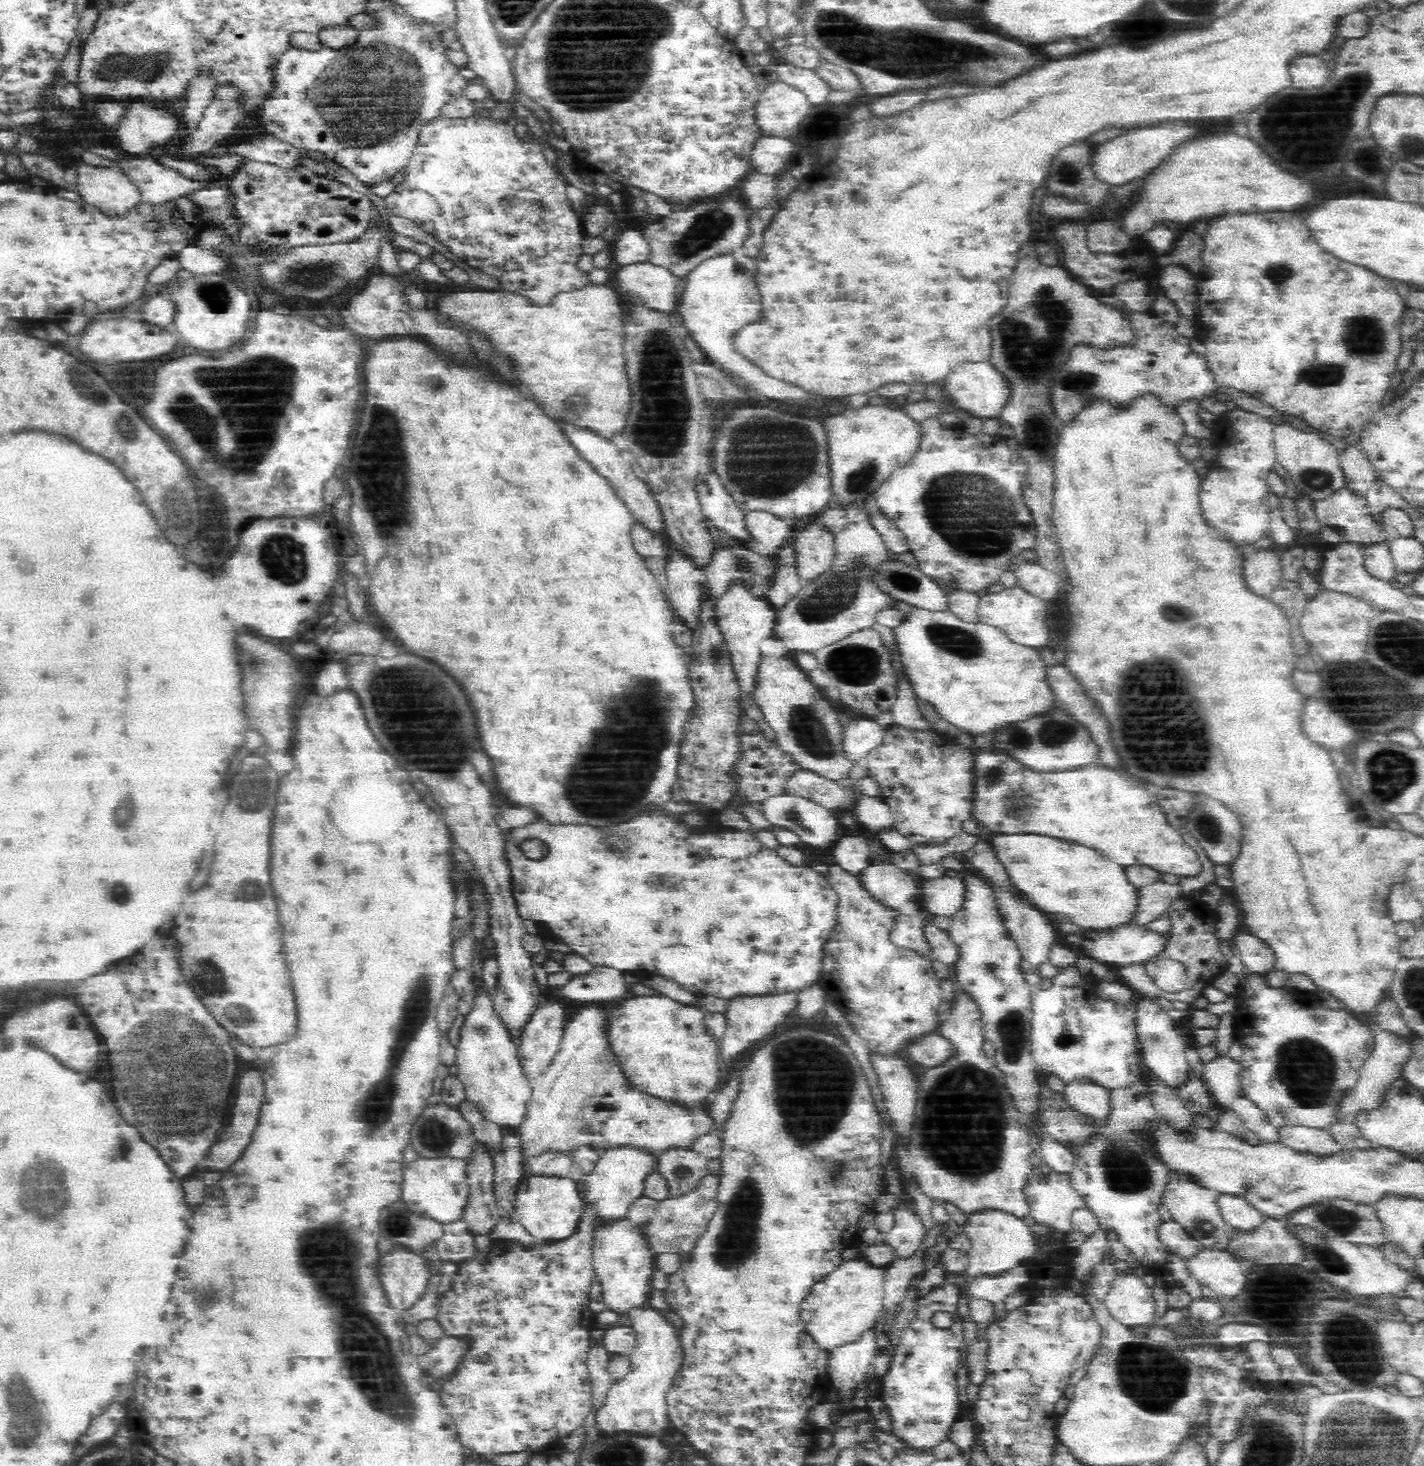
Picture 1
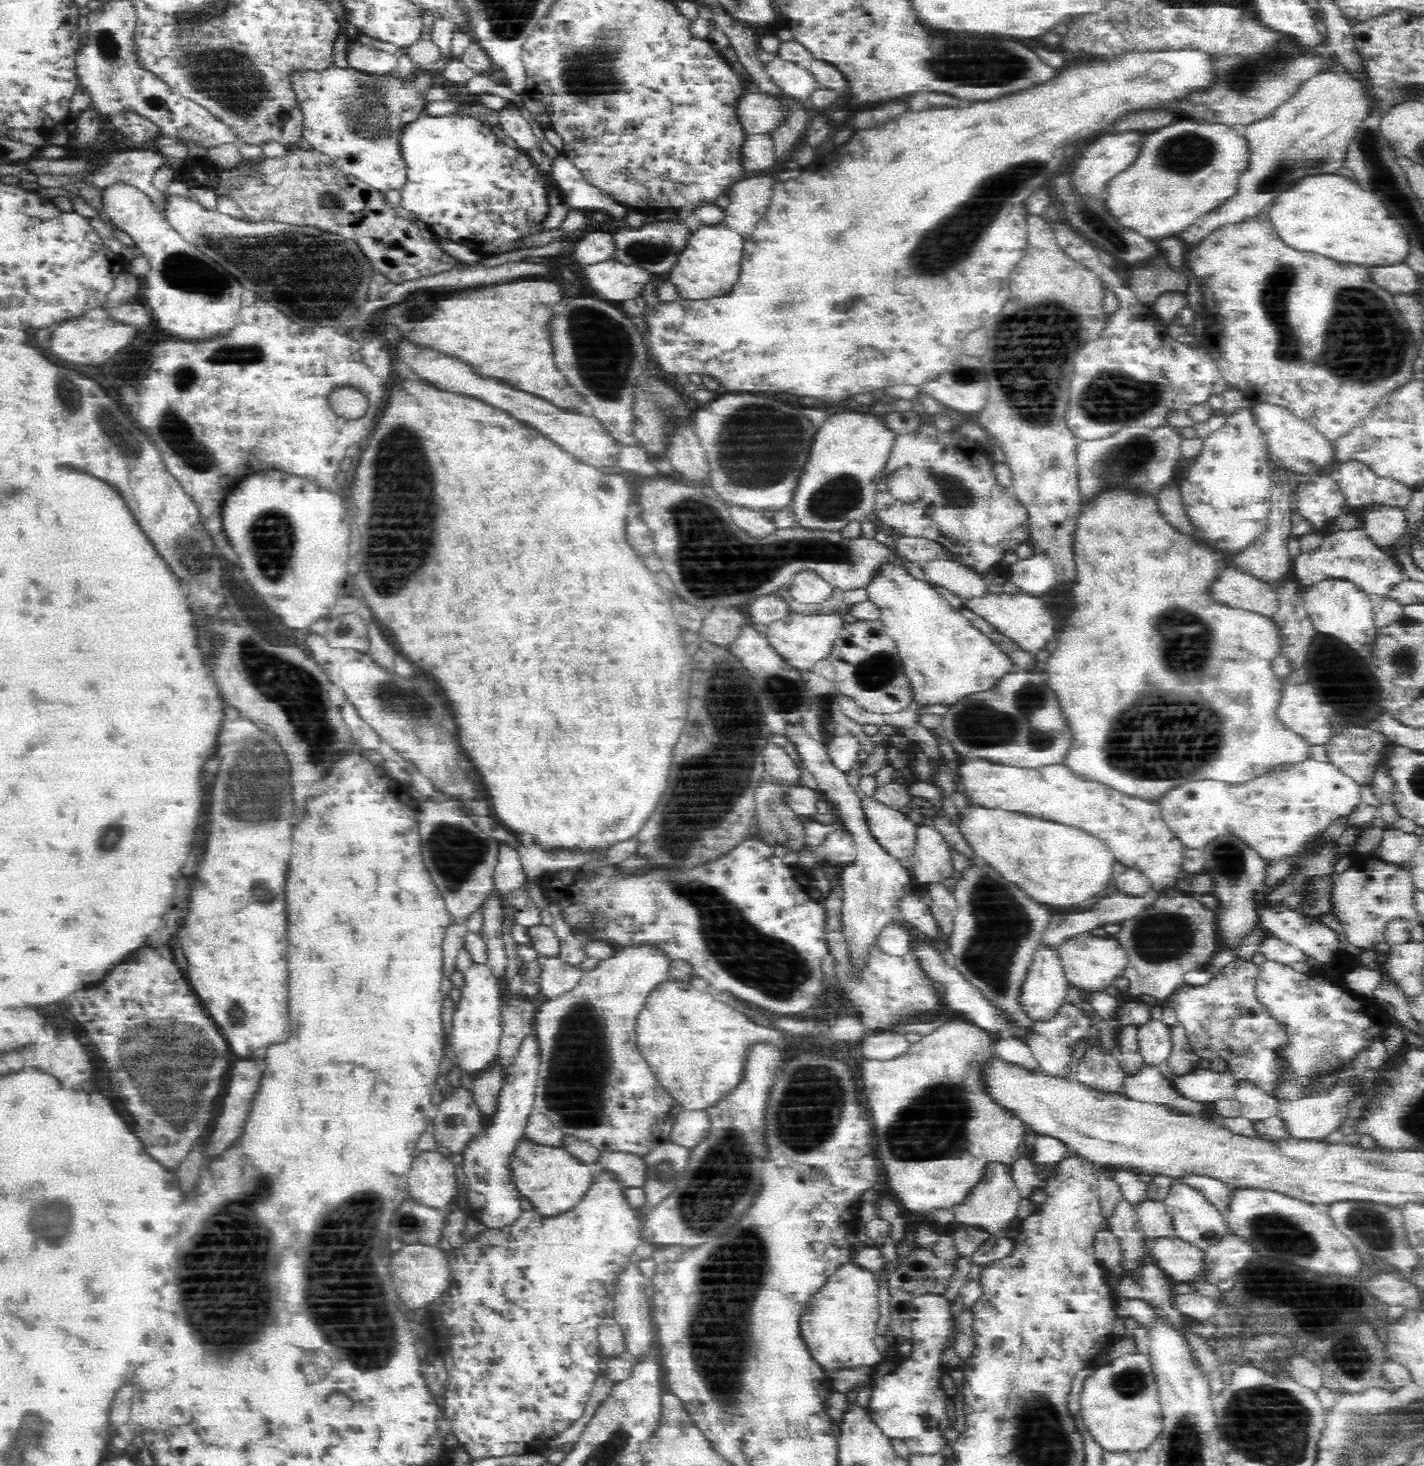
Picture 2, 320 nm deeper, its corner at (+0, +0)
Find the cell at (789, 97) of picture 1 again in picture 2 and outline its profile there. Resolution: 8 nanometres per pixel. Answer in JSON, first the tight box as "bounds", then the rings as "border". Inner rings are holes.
{"bounds":[738,92,793,135],"border":[[[770,92],[760,93],[746,93],[739,102],[738,117],[740,117],[740,123],[744,131],[748,135],[759,134],[759,133],[770,133],[774,130],[778,130],[782,124],[788,122],[788,118],[792,116],[793,110],[792,102],[789,102],[786,95],[773,95]]]}

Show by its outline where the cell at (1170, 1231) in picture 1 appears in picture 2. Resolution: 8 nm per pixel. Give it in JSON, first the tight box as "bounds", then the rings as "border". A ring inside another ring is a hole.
{"bounds":[1135,1201,1177,1242],"border":[[[1142,1201],[1135,1210],[1140,1228],[1150,1242],[1177,1236],[1174,1223],[1163,1201]]]}

